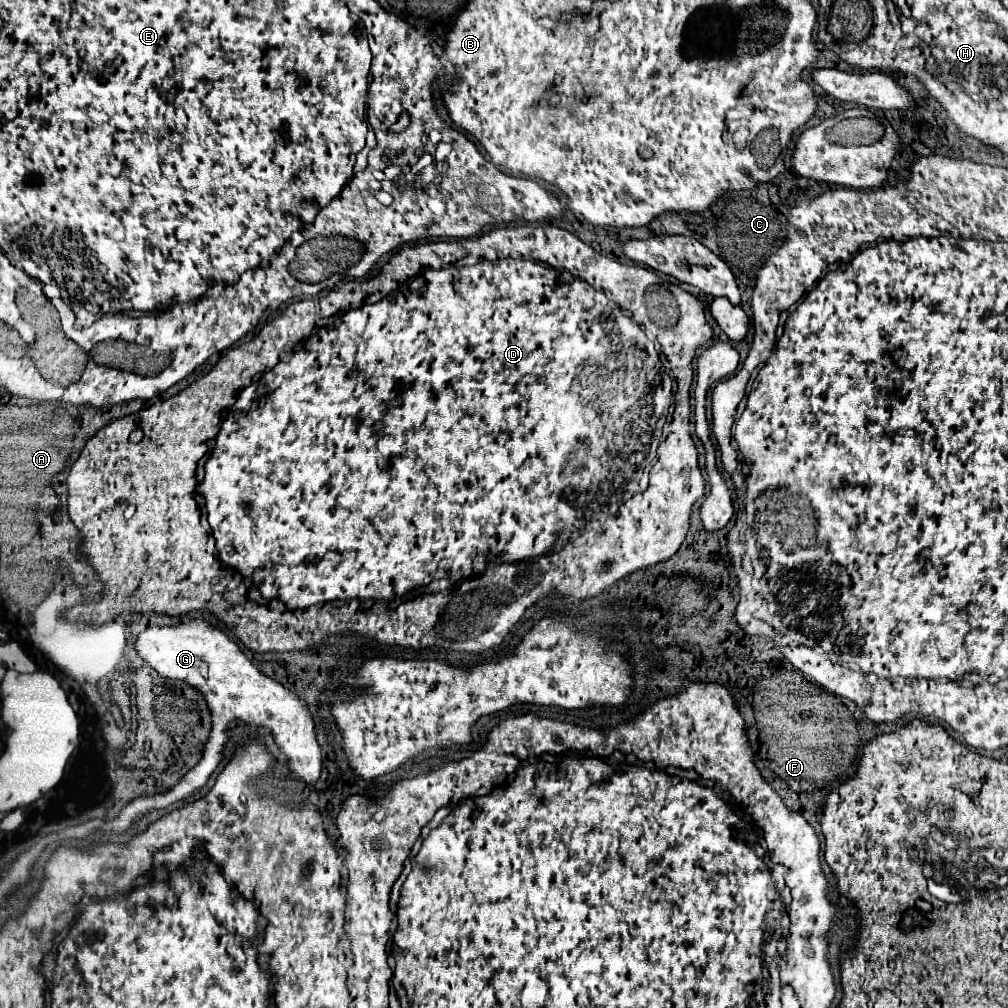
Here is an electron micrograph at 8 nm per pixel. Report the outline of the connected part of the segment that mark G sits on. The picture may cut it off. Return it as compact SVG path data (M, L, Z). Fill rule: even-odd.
M202 618L180 624L180 626L154 626L146 628L134 642L134 648L138 656L154 668L160 676L168 680L180 680L190 684L194 690L202 694L210 708L212 716L212 730L208 736L208 742L202 748L200 760L178 780L176 786L160 792L160 794L144 794L128 802L120 810L116 818L94 818L88 820L80 826L70 826L64 830L66 836L74 838L84 838L88 836L94 828L102 830L112 830L112 832L124 832L134 820L142 818L144 812L156 810L156 808L166 808L172 802L184 800L190 794L198 792L202 786L206 786L210 774L216 770L222 758L222 750L228 744L226 730L232 720L242 720L246 724L258 724L264 728L272 730L272 736L276 744L282 748L290 762L290 772L298 776L304 782L314 782L320 776L320 746L316 740L316 730L314 730L314 720L308 710L308 704L298 698L294 692L286 690L282 684L274 682L272 678L264 676L238 648L236 642L232 642L222 630L208 626Z

